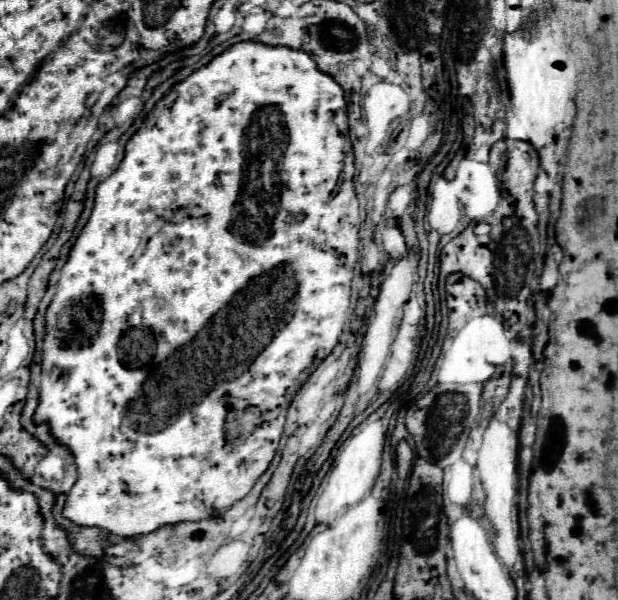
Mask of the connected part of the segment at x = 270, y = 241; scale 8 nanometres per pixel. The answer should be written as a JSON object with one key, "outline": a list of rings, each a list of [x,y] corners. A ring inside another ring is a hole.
{"outline":[[[240,41],[240,43],[234,43],[230,45],[224,53],[216,55],[208,65],[204,65],[202,69],[194,71],[192,75],[188,75],[184,81],[176,83],[174,85],[174,91],[176,91],[176,101],[170,105],[170,107],[156,107],[148,113],[146,121],[142,123],[142,127],[128,139],[126,143],[126,151],[124,151],[124,159],[122,163],[118,165],[118,169],[106,177],[98,189],[96,189],[96,199],[94,199],[94,207],[92,207],[92,213],[94,215],[94,209],[96,211],[106,211],[104,205],[108,205],[108,211],[116,211],[116,213],[122,213],[124,215],[124,221],[126,221],[126,227],[132,227],[136,229],[136,237],[144,237],[144,241],[148,241],[148,245],[144,245],[144,253],[140,253],[140,257],[132,257],[132,261],[88,261],[88,257],[96,257],[96,253],[108,253],[108,245],[104,245],[104,241],[100,241],[100,237],[96,237],[96,233],[92,233],[92,225],[86,225],[84,231],[78,235],[76,243],[72,245],[70,249],[70,255],[68,255],[68,261],[64,263],[64,267],[60,269],[60,281],[56,285],[56,295],[54,299],[50,301],[48,309],[46,309],[46,337],[44,337],[44,357],[42,357],[42,377],[40,377],[40,405],[36,407],[36,421],[48,421],[48,427],[52,429],[52,437],[70,449],[70,453],[74,455],[76,459],[76,469],[78,469],[78,479],[74,483],[74,487],[66,493],[66,503],[64,503],[64,509],[62,509],[62,515],[66,519],[70,519],[72,523],[76,525],[96,525],[98,529],[108,529],[108,533],[112,533],[112,537],[138,537],[138,535],[148,535],[148,533],[154,533],[156,529],[164,527],[164,525],[174,525],[174,523],[180,523],[180,521],[202,521],[202,519],[208,519],[208,517],[216,517],[216,513],[224,511],[224,509],[230,509],[234,503],[242,501],[250,489],[256,485],[256,481],[262,477],[262,473],[270,467],[274,455],[276,455],[276,449],[278,449],[278,441],[282,437],[282,427],[284,427],[284,419],[286,419],[286,413],[280,413],[272,423],[264,423],[262,429],[258,429],[256,433],[252,433],[248,439],[246,439],[246,445],[242,445],[240,449],[234,449],[230,447],[230,443],[226,441],[226,435],[224,435],[224,419],[230,411],[230,407],[254,407],[256,411],[260,413],[266,413],[266,411],[274,411],[274,409],[280,409],[280,411],[286,411],[288,405],[292,403],[294,395],[300,391],[300,387],[308,381],[308,377],[316,371],[316,367],[322,363],[324,357],[330,355],[330,351],[336,347],[338,339],[340,339],[340,333],[342,333],[342,327],[344,327],[344,321],[346,321],[346,309],[350,305],[350,281],[352,281],[352,269],[356,265],[356,259],[358,259],[358,223],[360,223],[360,213],[358,213],[358,199],[356,199],[356,191],[354,191],[354,173],[356,173],[356,167],[354,167],[354,151],[352,151],[352,143],[346,135],[342,135],[340,127],[336,125],[334,121],[334,115],[336,111],[340,109],[346,109],[346,99],[344,99],[344,89],[332,79],[328,77],[328,73],[320,71],[316,67],[316,61],[312,61],[312,57],[308,53],[304,53],[302,49],[288,49],[286,45],[278,45],[278,47],[270,47],[270,45],[264,45],[264,43],[258,43],[258,41]],[[187,206],[200,207],[200,215],[198,217],[188,217],[180,223],[172,221],[174,217],[174,211],[178,211],[180,207]],[[202,337],[202,349],[184,349],[184,347],[190,347],[192,341],[200,339]]]}

